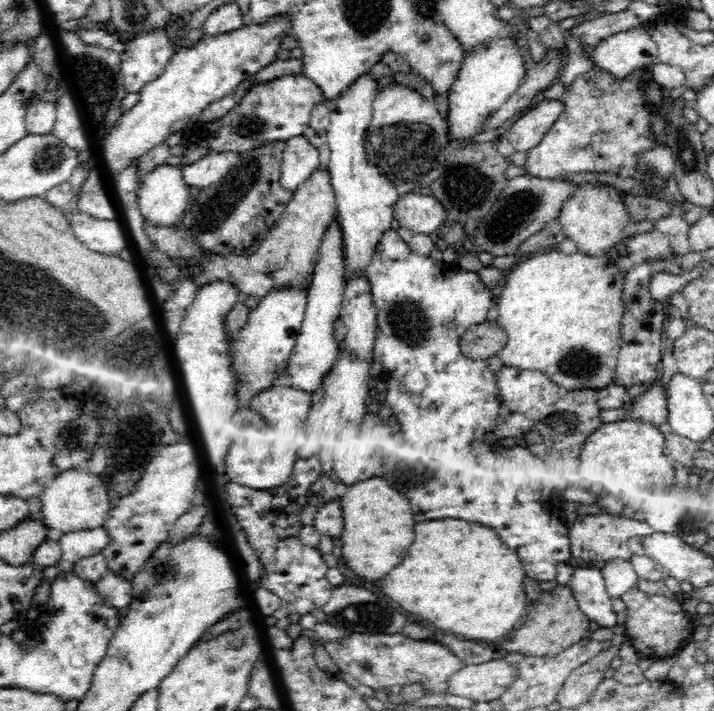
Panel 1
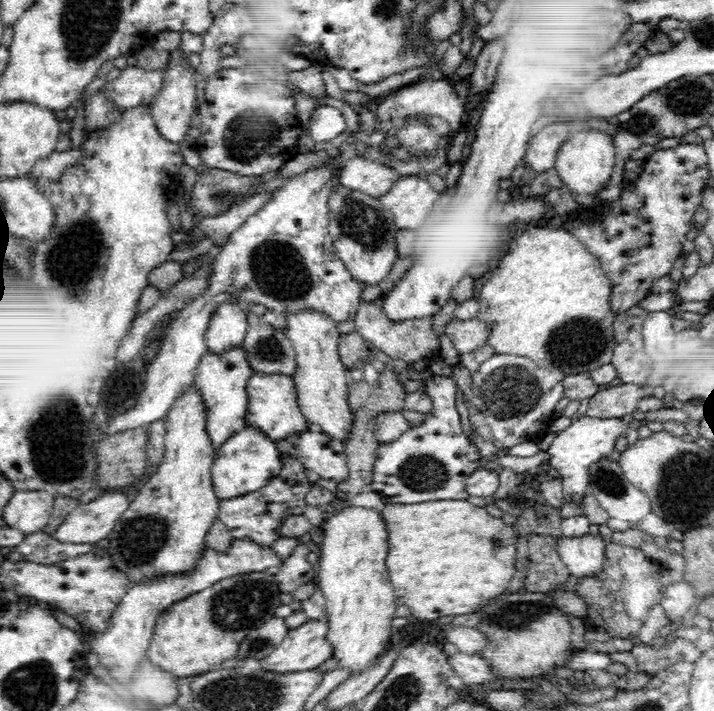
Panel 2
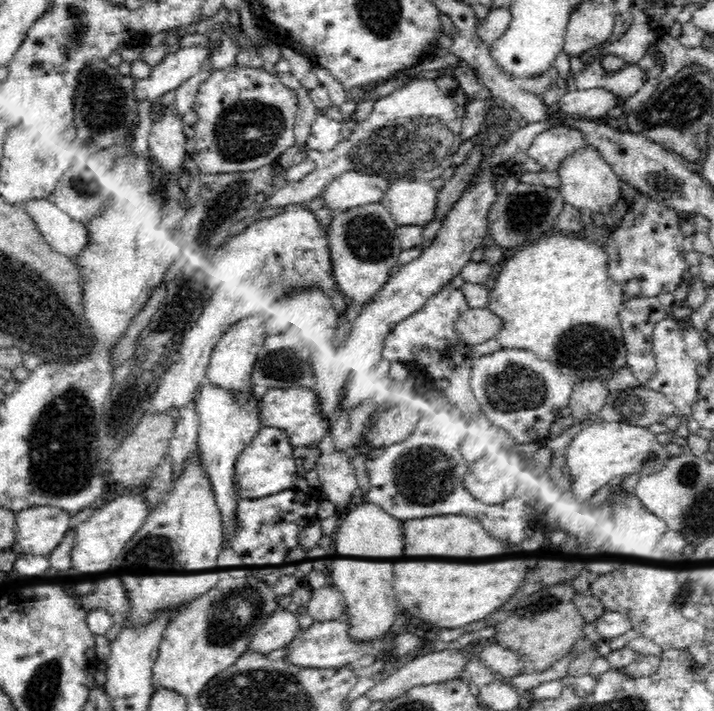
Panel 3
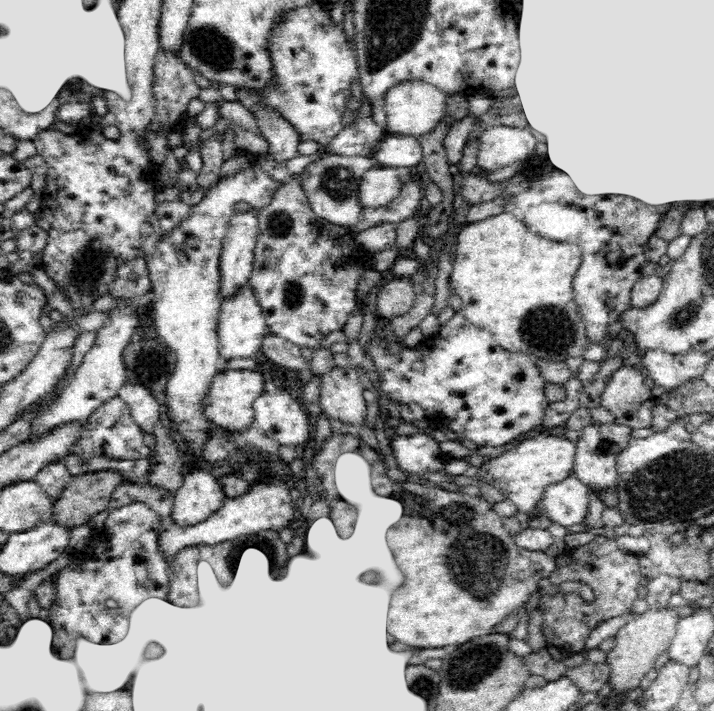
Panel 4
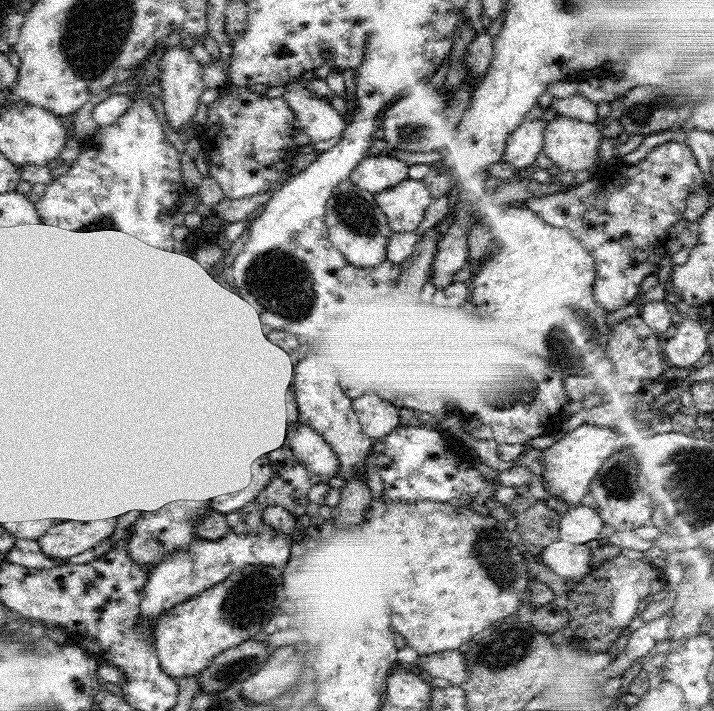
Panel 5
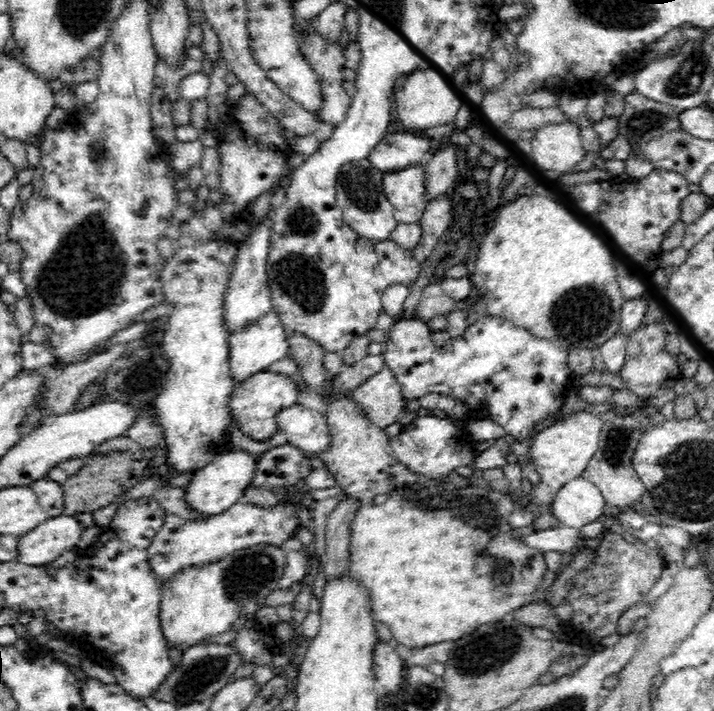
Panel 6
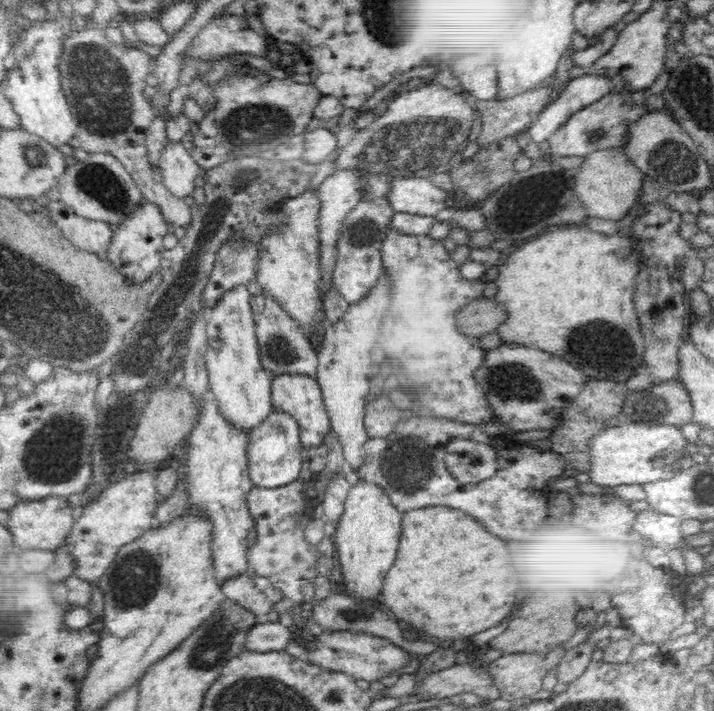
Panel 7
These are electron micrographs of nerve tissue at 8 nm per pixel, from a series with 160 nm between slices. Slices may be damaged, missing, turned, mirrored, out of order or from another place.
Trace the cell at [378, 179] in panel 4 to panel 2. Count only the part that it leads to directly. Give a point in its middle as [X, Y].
[411, 200]

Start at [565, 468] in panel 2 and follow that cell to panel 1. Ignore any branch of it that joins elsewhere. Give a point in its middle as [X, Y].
[626, 455]

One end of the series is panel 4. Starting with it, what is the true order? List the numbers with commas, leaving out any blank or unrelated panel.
4, 6, 5, 2, 3, 7, 1

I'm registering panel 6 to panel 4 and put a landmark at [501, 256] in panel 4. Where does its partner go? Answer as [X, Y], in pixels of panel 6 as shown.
[522, 242]

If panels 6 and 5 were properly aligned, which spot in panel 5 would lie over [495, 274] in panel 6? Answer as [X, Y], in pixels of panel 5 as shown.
[480, 291]

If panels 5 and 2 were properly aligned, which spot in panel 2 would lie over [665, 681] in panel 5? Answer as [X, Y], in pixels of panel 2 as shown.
[675, 676]

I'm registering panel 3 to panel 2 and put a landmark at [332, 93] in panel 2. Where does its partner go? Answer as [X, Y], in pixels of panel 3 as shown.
[324, 92]

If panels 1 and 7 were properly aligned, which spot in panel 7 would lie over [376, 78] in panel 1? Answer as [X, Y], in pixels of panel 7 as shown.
[403, 79]

